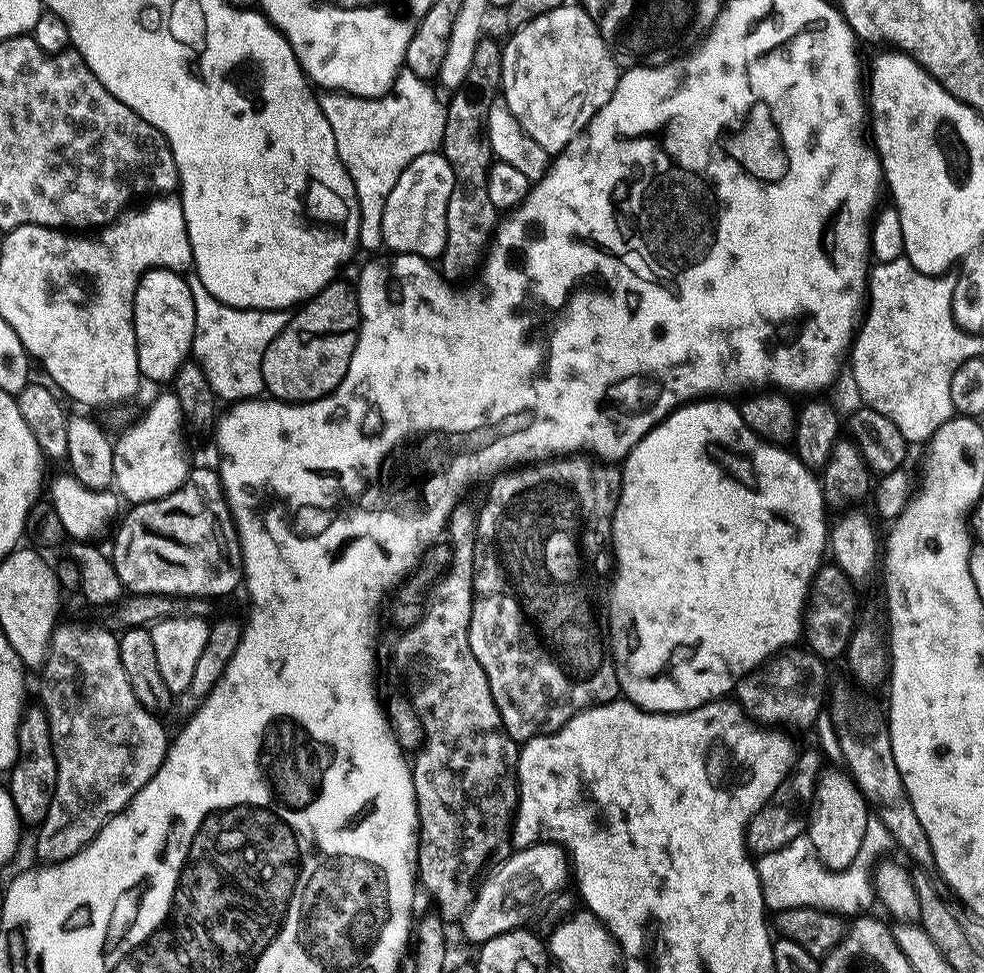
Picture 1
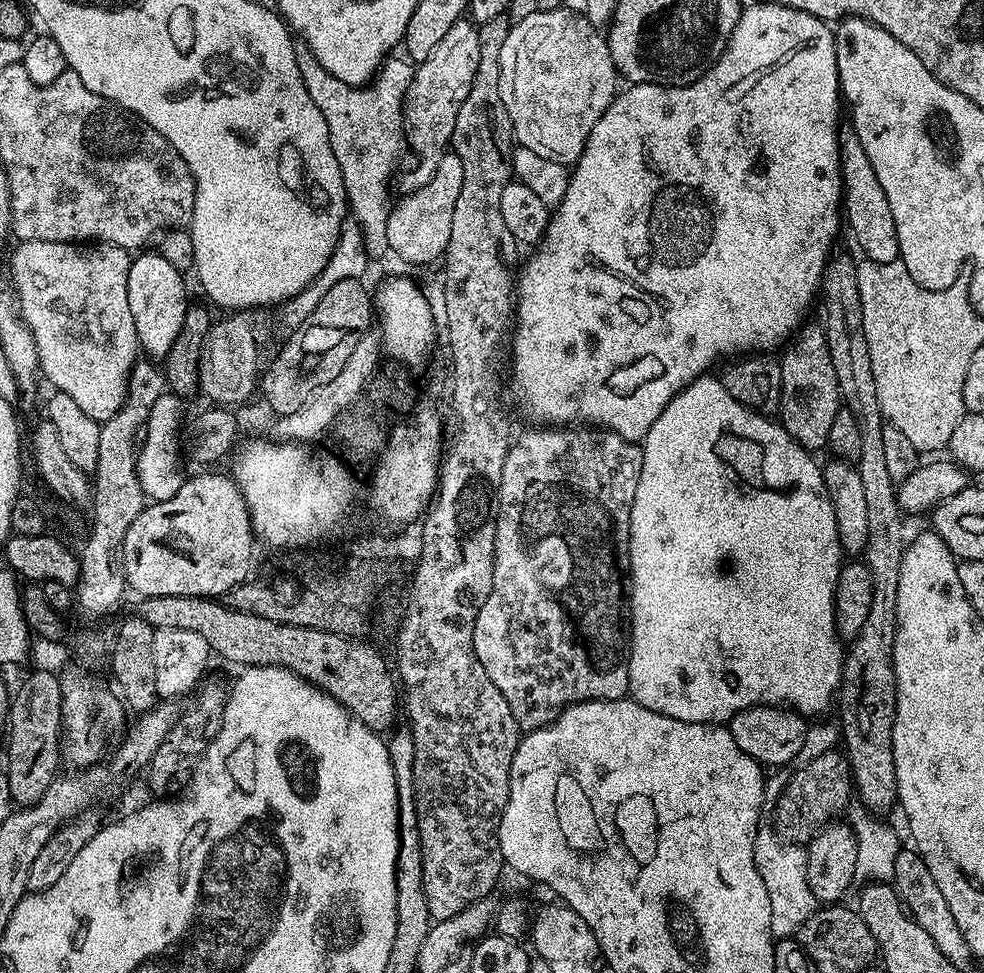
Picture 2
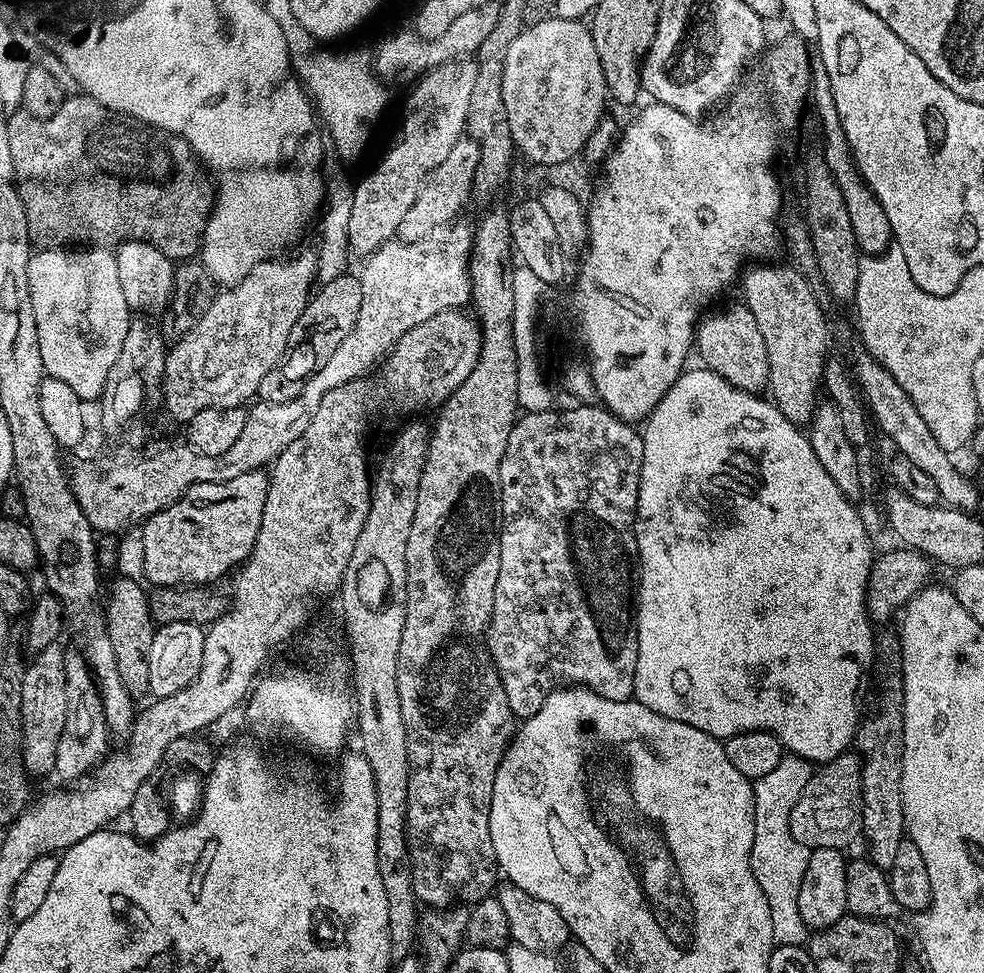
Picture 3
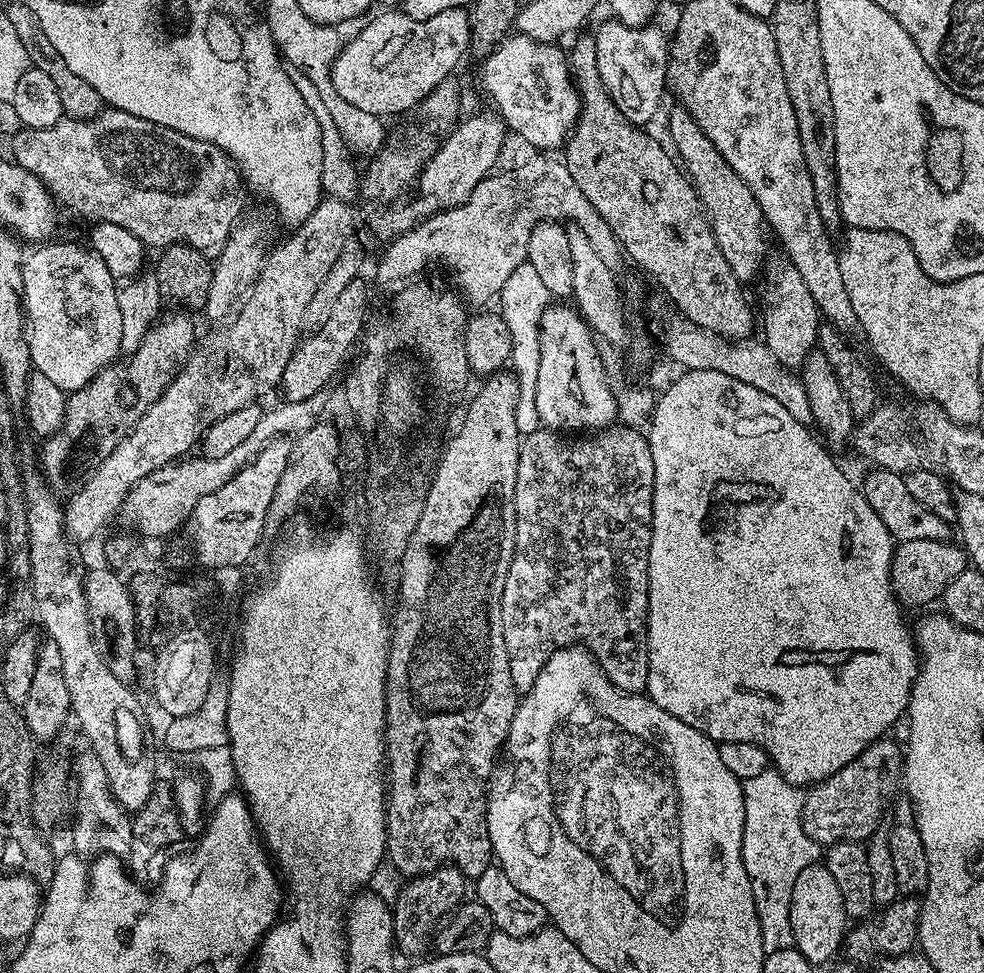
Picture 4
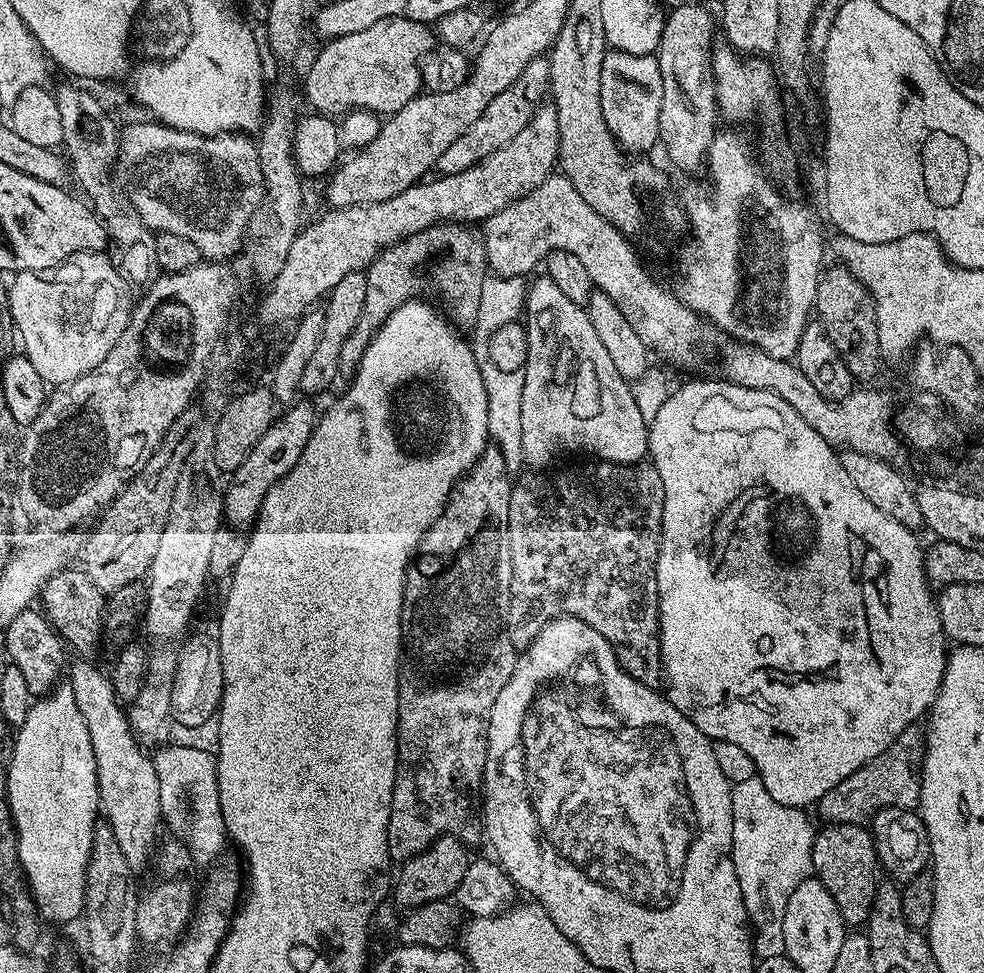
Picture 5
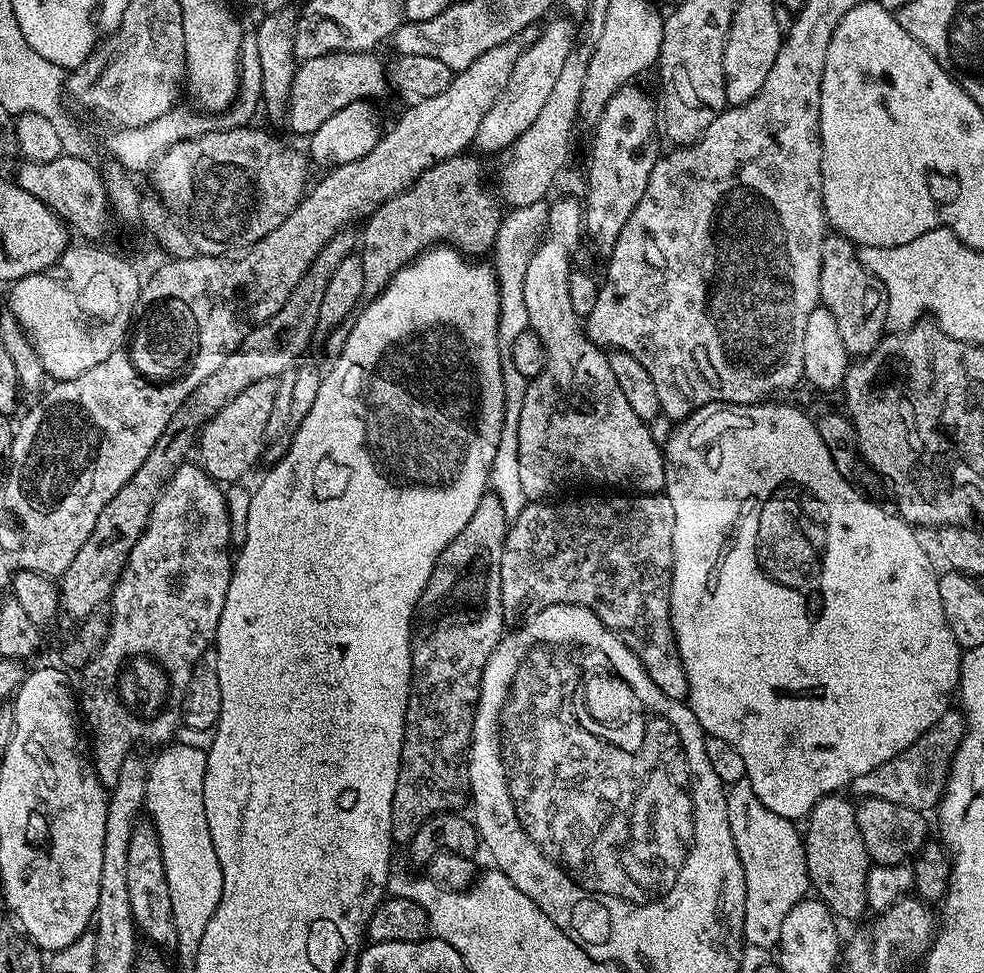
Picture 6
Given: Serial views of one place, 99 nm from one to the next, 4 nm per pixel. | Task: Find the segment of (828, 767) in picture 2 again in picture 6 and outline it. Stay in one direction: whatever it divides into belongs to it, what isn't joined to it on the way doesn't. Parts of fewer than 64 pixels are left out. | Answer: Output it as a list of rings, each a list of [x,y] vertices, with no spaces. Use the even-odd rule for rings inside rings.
[[[955,711],[944,712],[942,718],[938,718],[938,722],[927,728],[914,743],[906,746],[902,754],[890,758],[890,762],[882,762],[882,766],[874,766],[870,774],[862,774],[862,778],[850,785],[851,795],[882,798],[886,802],[898,802],[898,806],[910,806],[910,810],[931,813],[931,808],[933,811],[944,797],[952,759],[964,737],[966,721],[959,711]]]

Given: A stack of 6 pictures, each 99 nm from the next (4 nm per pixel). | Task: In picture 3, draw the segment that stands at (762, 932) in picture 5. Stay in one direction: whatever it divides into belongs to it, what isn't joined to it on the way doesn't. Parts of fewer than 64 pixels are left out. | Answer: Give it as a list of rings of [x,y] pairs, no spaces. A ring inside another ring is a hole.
[[[785,754],[782,762],[770,770],[770,774],[762,774],[752,785],[754,794],[754,846],[750,850],[750,866],[754,870],[754,878],[758,878],[758,886],[762,886],[762,894],[766,894],[766,906],[770,906],[770,926],[774,926],[776,944],[799,944],[807,941],[810,930],[802,922],[802,914],[798,914],[798,890],[802,886],[802,878],[810,862],[810,850],[790,834],[790,810],[794,802],[802,794],[804,784],[810,782],[814,764],[811,760],[803,760],[801,756]]]

